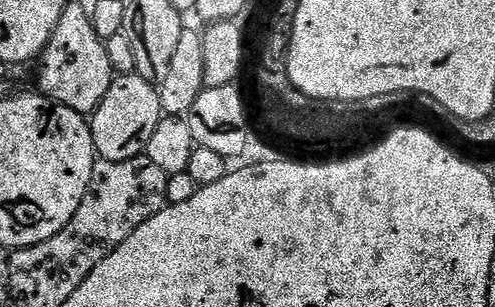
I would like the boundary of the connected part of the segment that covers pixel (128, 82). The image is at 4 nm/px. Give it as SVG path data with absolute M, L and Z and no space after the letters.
M139 74L117 75L111 89L107 89L107 97L93 110L91 126L93 144L100 158L107 161L127 161L144 152L147 141L151 141L151 133L155 133L155 125L163 118L161 109L161 93L154 84L148 83Z

